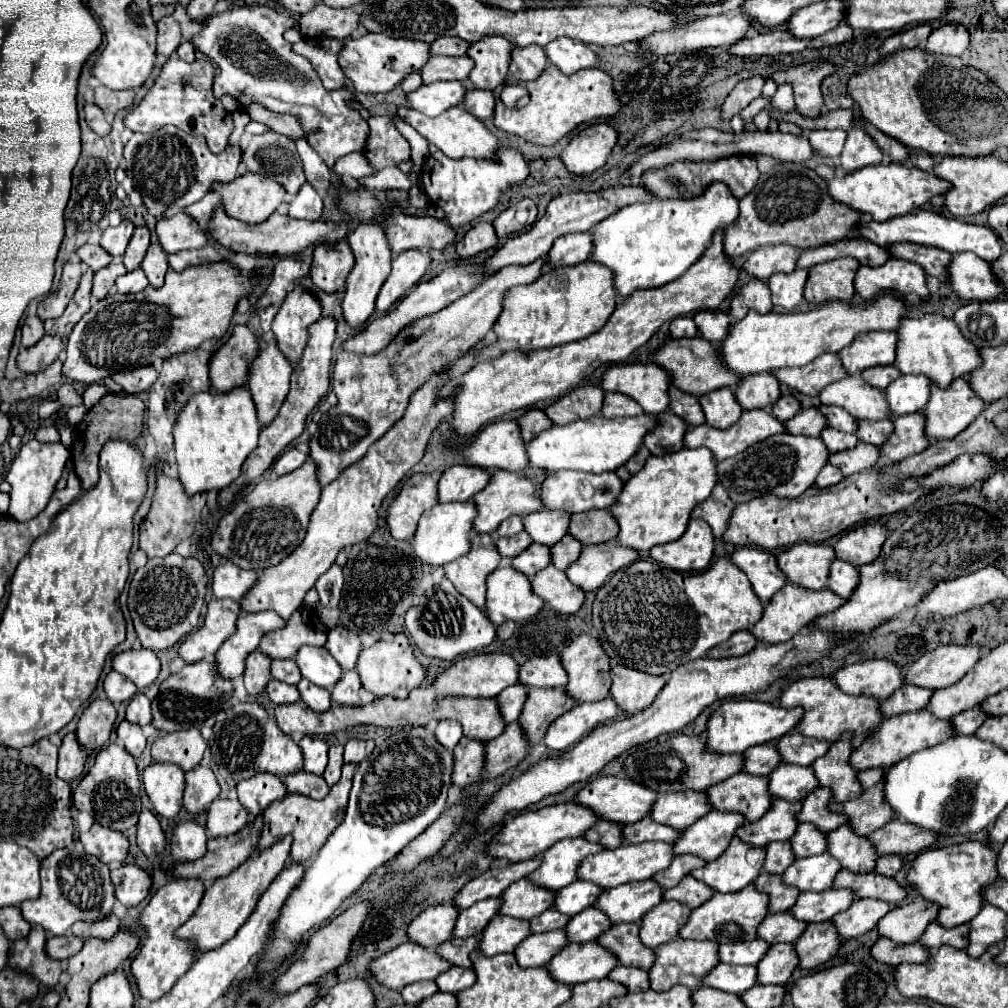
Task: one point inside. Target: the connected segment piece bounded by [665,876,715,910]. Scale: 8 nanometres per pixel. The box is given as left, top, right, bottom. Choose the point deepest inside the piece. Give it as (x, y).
(693, 892)

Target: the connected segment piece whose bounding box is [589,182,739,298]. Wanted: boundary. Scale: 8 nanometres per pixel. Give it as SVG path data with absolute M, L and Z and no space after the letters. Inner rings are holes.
M713 182L697 198L653 198L651 202L631 204L595 224L591 230L593 250L589 260L613 272L615 292L625 298L639 288L657 288L679 278L711 246L713 232L727 228L737 216L737 198L719 182Z

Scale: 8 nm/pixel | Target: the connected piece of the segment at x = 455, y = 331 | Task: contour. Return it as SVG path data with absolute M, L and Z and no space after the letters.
M539 258L533 264L501 268L499 274L491 274L481 286L451 302L435 316L425 316L417 326L401 330L389 348L379 350L377 354L353 354L341 350L331 372L331 390L337 396L337 406L321 418L317 434L311 438L311 460L319 466L319 482L323 486L331 484L345 468L359 462L369 446L401 420L409 396L421 388L429 376L439 374L445 364L455 362L485 338L501 312L503 294L513 286L535 282L543 274L543 266L545 260Z

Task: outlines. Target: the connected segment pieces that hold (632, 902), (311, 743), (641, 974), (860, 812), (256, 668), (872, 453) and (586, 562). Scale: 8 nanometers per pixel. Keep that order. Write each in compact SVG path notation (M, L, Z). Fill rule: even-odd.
M643 880L639 884L623 884L605 890L595 906L601 908L613 924L639 922L651 908L663 900L663 888L655 880Z
M303 736L299 746L305 754L305 770L311 772L311 774L321 776L325 772L325 766L327 766L329 746L323 740L315 738L315 736Z
M619 964L619 966L609 974L609 978L615 980L615 982L625 984L629 992L649 990L649 976L647 976L647 970L643 970L643 968L621 966L621 964Z
M873 768L859 772L863 784L863 794L855 800L843 804L843 814L849 818L851 828L859 836L869 836L871 832L883 828L883 824L895 818L895 812L883 804L883 776L885 768Z
M255 650L247 656L245 660L245 690L251 694L251 696L257 696L265 690L271 674L269 674L269 668L271 668L271 658L265 656L261 650Z
M859 442L853 450L845 450L845 452L837 452L829 456L829 462L839 466L843 476L869 470L877 464L877 460L879 460L879 448L865 442Z
M615 542L585 546L581 558L567 570L567 576L585 592L599 590L611 574L633 564L637 558L639 552L635 552L633 548L623 548Z

